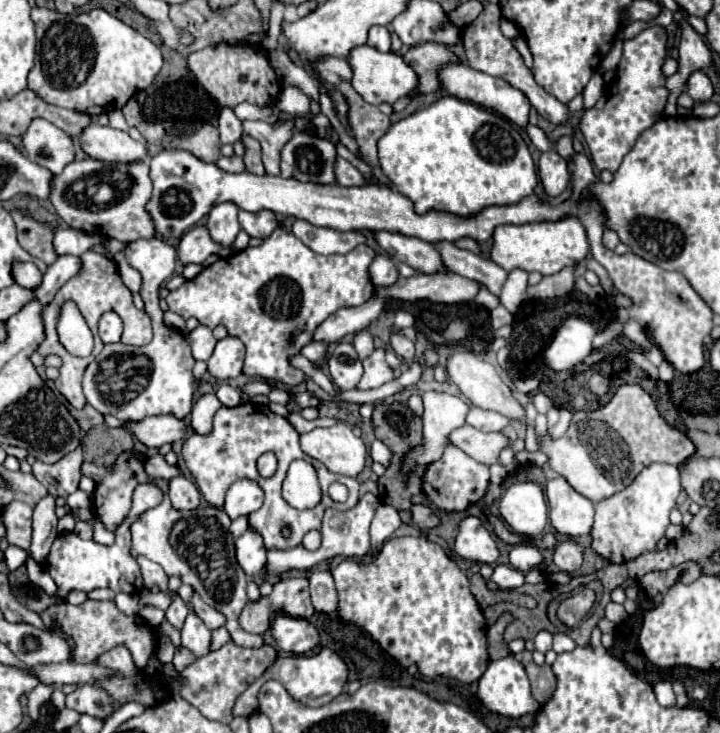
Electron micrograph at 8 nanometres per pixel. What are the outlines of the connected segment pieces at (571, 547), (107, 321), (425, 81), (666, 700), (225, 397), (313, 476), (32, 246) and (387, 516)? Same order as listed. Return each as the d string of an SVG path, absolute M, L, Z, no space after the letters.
M563 542L555 548L555 564L561 572L575 572L581 568L583 548L575 542Z
M105 312L99 320L99 336L105 344L109 342L119 342L123 332L123 322L115 312Z
M433 42L409 48L403 54L403 60L417 74L417 92L419 94L437 92L439 90L437 68L441 64L447 64L447 62L457 62L457 58L455 58L455 54L451 50L447 50L445 46L435 46Z
M659 682L655 684L655 696L657 696L657 702L665 708L671 708L675 706L675 694L673 694L673 688L671 688L671 682Z
M221 384L217 388L215 396L219 398L219 402L223 406L239 406L241 404L241 392L235 386L231 386L231 384Z
M293 460L283 480L285 502L293 504L293 508L311 508L321 500L315 495L322 495L315 468L305 460Z
M13 212L13 220L17 224L17 238L19 244L31 254L41 258L45 264L55 262L55 252L53 252L53 230L47 228L45 224L39 224L31 218L27 218L23 212Z
M381 504L377 508L373 524L371 524L371 560L377 558L385 540L389 540L401 524L403 524L403 520L399 518L399 512L393 506L383 506Z

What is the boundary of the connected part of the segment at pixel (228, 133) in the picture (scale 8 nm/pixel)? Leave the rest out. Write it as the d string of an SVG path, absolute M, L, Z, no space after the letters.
M223 108L219 114L219 134L221 134L221 144L235 144L241 134L241 120L233 114L231 108Z

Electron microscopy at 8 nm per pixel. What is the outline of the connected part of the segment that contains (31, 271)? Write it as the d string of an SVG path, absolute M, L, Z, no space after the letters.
M21 260L13 262L11 276L13 276L15 284L19 284L21 288L27 288L27 290L39 288L41 278L43 278L43 274L37 270L37 266L33 262L21 262Z

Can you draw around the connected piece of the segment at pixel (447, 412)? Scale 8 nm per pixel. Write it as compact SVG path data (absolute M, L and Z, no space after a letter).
M427 392L423 394L425 414L423 414L423 446L415 446L403 462L403 472L409 474L419 464L431 464L443 456L447 434L465 424L471 404L455 398L451 394Z

